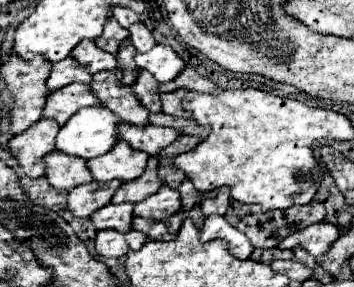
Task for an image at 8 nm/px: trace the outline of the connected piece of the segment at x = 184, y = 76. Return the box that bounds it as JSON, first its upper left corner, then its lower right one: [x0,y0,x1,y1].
[174,67,216,93]

